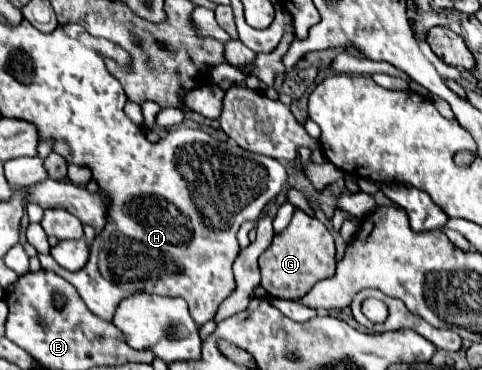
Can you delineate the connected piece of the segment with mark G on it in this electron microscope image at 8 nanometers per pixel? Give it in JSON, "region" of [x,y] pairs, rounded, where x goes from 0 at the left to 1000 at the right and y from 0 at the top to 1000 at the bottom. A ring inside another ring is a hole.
{"region":[[[612,568],[604,605],[587,632],[575,632],[562,665],[537,692],[541,773],[575,805],[624,805],[633,800],[662,757],[687,751],[695,741],[695,649],[687,627],[658,589],[637,584],[629,568]]]}

